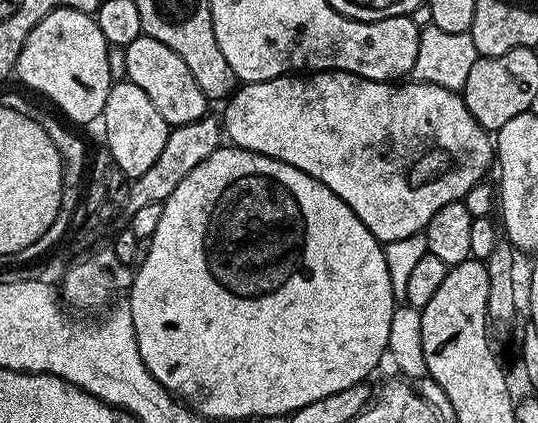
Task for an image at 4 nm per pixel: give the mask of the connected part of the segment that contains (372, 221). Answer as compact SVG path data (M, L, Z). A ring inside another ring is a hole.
M315 72L312 74L290 74L271 78L267 82L255 82L254 84L241 84L229 97L224 105L225 116L223 115L223 132L226 137L229 136L234 145L238 148L245 148L248 152L258 152L264 156L270 156L276 160L287 162L323 182L371 230L371 234L376 240L381 241L382 245L395 242L399 238L411 238L411 234L416 232L424 233L426 226L447 206L456 200L464 201L467 190L471 186L482 183L486 179L485 171L492 165L495 160L495 144L491 139L490 133L486 132L479 122L467 110L464 95L447 90L443 86L434 84L422 84L420 82L386 82L383 80L368 80L362 76L356 76L350 72Z

